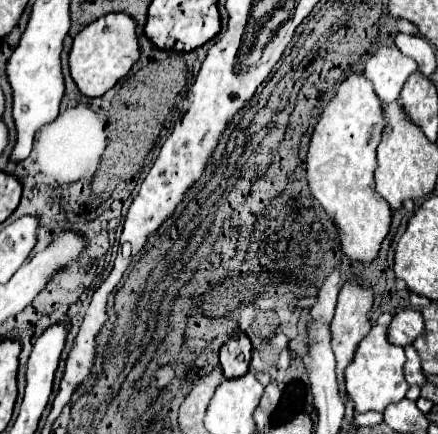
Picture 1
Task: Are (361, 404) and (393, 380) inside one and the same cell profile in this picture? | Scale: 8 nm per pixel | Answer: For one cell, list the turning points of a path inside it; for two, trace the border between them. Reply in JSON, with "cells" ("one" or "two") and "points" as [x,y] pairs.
{"cells":"one","points":[[373,385]]}

